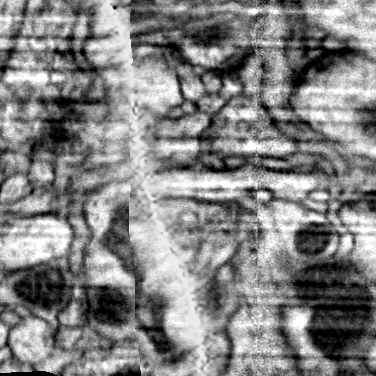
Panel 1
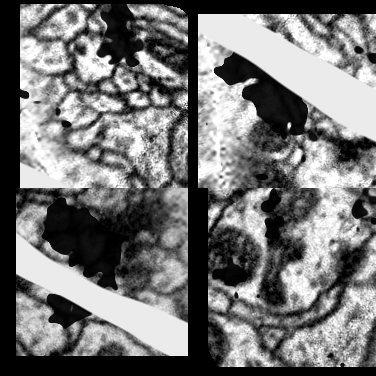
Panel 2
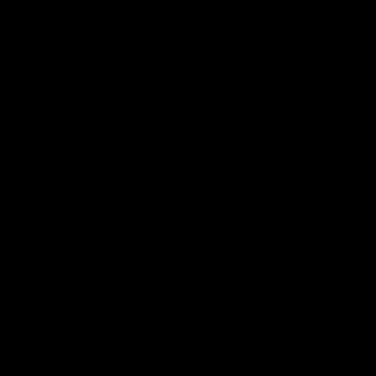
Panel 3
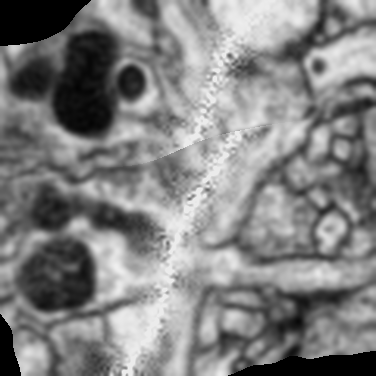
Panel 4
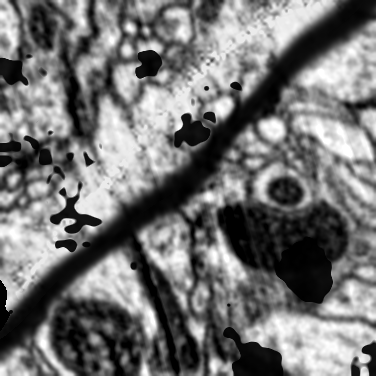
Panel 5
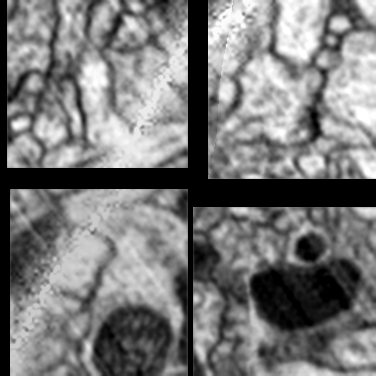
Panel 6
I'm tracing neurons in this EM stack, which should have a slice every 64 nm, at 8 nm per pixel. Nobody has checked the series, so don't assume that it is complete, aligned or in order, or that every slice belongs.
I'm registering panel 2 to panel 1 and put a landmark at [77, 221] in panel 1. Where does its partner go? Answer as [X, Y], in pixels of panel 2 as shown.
[73, 333]

